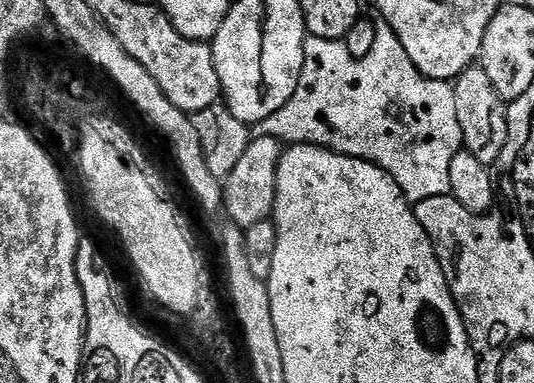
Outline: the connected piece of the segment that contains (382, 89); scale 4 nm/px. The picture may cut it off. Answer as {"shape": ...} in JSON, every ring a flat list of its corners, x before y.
{"shape":[[378,20,376,27,375,47,371,47,371,55,366,57,353,57,344,41,306,36,303,71,299,75,295,95,291,95,291,99,287,99,275,115,252,126,252,136,274,137,289,145,321,145,324,149,375,163,387,171,395,183,399,183,410,203,450,196,451,159,455,159,455,155,463,149,453,86,448,81,423,76,415,63,407,59,403,43,399,43,395,31,391,31,387,22]]}

